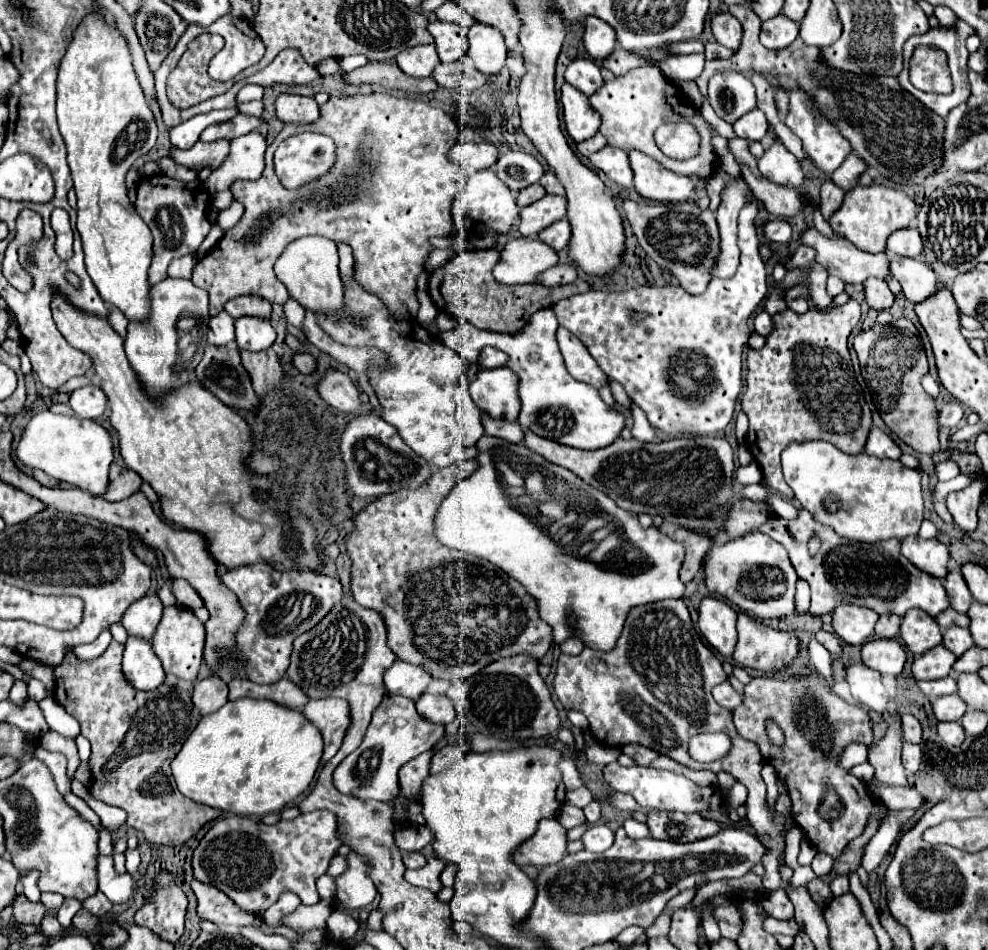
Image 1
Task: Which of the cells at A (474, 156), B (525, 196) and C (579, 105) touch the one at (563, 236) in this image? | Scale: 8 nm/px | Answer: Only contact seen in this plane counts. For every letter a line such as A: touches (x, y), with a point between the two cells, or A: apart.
A: apart
B: apart
C: apart

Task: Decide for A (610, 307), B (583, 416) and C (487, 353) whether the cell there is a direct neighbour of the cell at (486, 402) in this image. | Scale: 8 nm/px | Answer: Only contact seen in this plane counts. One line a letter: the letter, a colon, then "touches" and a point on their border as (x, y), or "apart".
A: apart
B: touches (516, 389)
C: touches (493, 368)

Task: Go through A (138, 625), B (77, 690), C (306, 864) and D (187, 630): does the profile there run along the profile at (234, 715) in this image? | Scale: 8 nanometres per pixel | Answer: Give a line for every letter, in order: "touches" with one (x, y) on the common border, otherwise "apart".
A: apart
B: touches (175, 781)
C: touches (242, 815)
D: apart

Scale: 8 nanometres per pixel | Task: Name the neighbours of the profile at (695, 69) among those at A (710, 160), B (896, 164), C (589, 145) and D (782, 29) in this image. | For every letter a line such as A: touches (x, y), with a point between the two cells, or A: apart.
A: touches (664, 74)
B: touches (701, 71)
C: apart
D: apart

